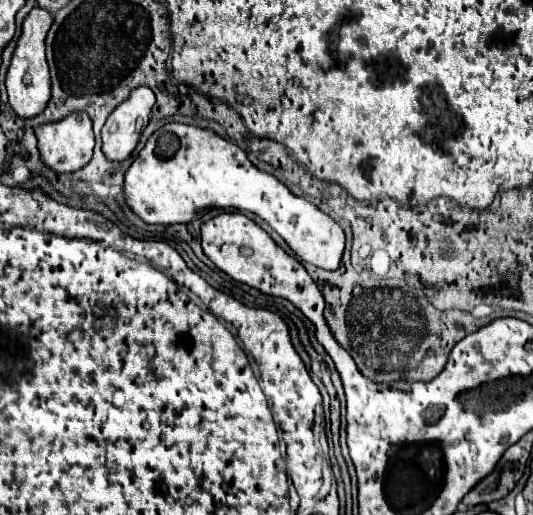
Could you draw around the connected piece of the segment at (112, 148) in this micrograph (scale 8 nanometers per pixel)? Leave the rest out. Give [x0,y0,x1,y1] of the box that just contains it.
[102,87,154,161]

